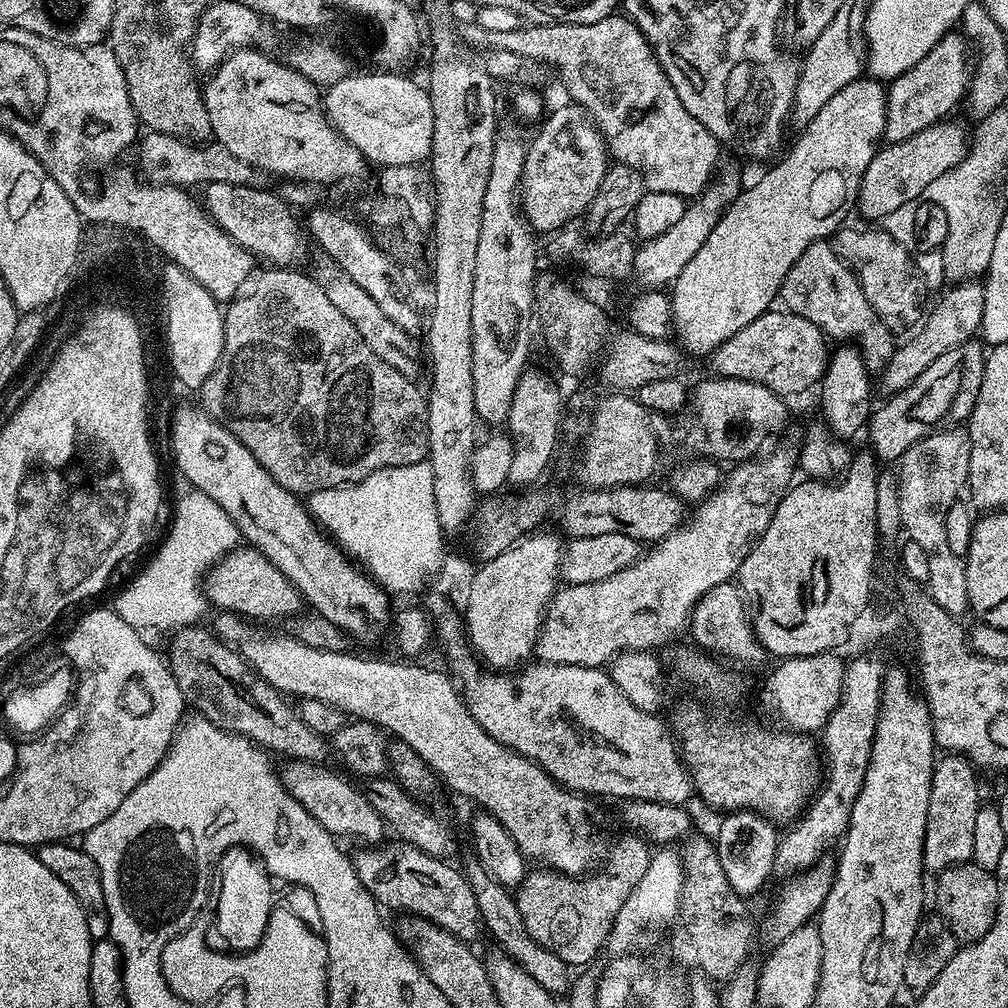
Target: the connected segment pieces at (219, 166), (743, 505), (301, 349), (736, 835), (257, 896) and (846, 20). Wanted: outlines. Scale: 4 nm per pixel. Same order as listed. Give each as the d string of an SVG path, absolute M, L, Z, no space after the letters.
M147 131L139 139L138 164L149 183L159 187L195 188L210 182L230 182L231 185L250 186L252 189L271 189L274 178L264 168L256 168L234 157L218 142L198 145L189 141L174 138L161 132Z
M772 452L761 455L759 458L746 460L735 465L736 468L732 473L727 473L726 479L716 489L695 505L696 508L691 509L690 515L680 525L678 530L674 530L664 540L659 541L655 545L656 548L652 553L645 555L643 558L631 564L626 570L622 570L616 576L611 576L609 580L602 581L601 584L569 584L561 587L556 595L552 597L552 603L549 604L547 612L544 614L544 625L540 628L540 636L536 639L535 655L539 657L545 664L569 664L570 666L586 666L587 668L604 668L611 665L612 661L620 655L621 652L646 652L649 650L660 650L663 644L668 644L680 631L689 627L692 619L692 609L695 608L702 597L706 596L710 590L714 590L714 586L729 583L739 573L742 562L746 558L746 554L750 554L750 550L758 542L758 538L770 526L770 518L774 514L774 510L780 504L785 492L788 491L793 483L792 468L794 472L794 456L788 452Z
M275 266L265 267L265 272L253 271L224 312L224 349L216 371L206 378L204 387L199 389L199 403L205 412L217 420L286 490L297 494L311 494L318 490L344 488L366 479L374 470L423 464L428 460L428 401L423 391L415 388L413 381L403 376L393 366L374 354L358 334L350 320L326 298L326 294L315 284L310 275L300 270L285 270Z
M730 812L723 819L720 833L714 836L722 870L739 896L752 898L776 872L776 848L780 845L777 825L757 812Z
M232 852L231 855L226 856L222 871L219 919L209 940L212 940L212 944L216 944L218 950L247 948L248 944L257 942L263 927L273 913L271 910L272 887L263 873L256 868L255 861L243 852Z
M861 4L847 5L834 16L833 22L822 30L807 49L807 56L801 63L799 80L795 86L795 100L792 103L791 123L795 129L805 128L815 115L838 94L844 86L861 77L864 70L864 57L867 55L867 40L864 39L865 7Z

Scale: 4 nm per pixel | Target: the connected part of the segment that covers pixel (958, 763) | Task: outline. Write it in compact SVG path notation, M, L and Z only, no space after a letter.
M944 754L932 769L930 810L926 814L924 835L924 867L929 873L939 874L956 864L972 860L974 850L974 822L982 807L977 769L967 756Z

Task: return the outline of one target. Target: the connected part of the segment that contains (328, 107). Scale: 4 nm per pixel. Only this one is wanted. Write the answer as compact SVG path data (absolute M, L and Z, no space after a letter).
M375 70L372 74L350 74L345 79L340 79L338 83L334 83L327 87L325 94L323 95L324 112L327 119L331 122L339 132L347 138L349 142L364 156L365 161L369 163L376 163L379 167L387 166L413 166L425 163L430 157L433 146L433 134L434 134L434 110L433 103L430 102L427 89L420 83L420 85L414 82L412 79L402 76L406 75L400 72L391 72L388 70Z

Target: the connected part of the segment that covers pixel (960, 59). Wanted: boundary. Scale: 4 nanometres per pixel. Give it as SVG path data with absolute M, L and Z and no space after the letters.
M959 31L947 32L938 42L938 46L934 46L934 50L930 50L930 54L926 54L926 58L922 58L922 62L918 62L918 66L910 66L910 70L906 70L906 74L902 74L897 80L891 81L887 85L888 113L884 127L884 140L887 143L893 144L902 142L906 138L914 138L914 134L918 134L918 130L926 130L926 126L939 124L941 120L951 117L955 113L952 111L955 110L956 103L959 100L961 103L968 95L970 83L968 48L970 52L969 41Z

